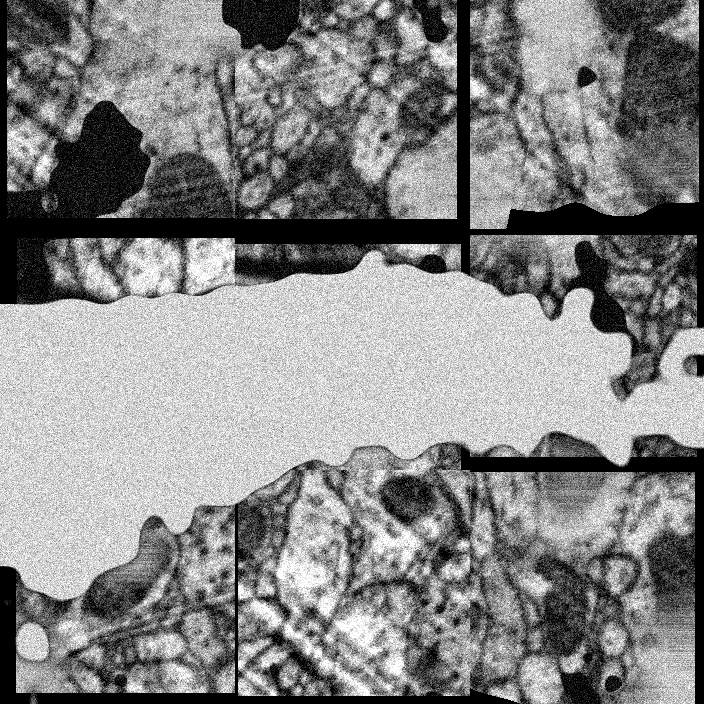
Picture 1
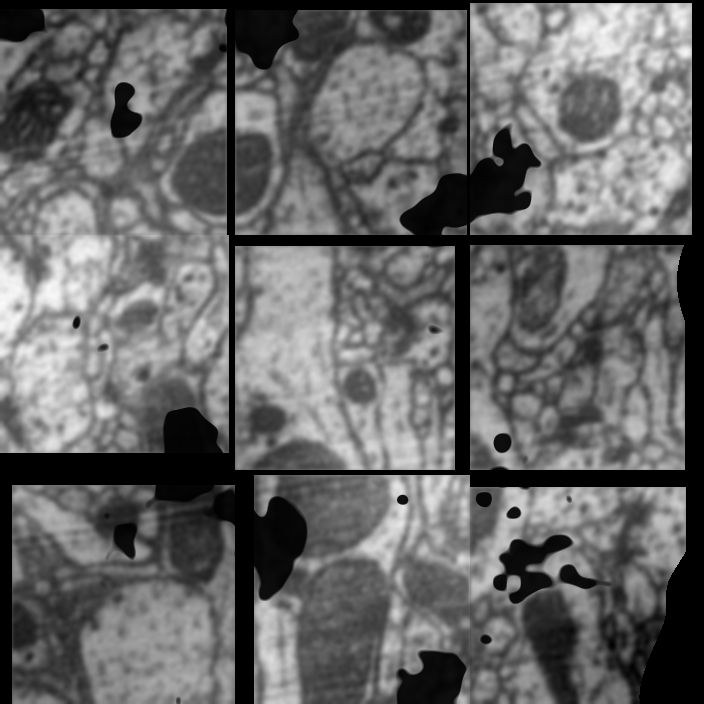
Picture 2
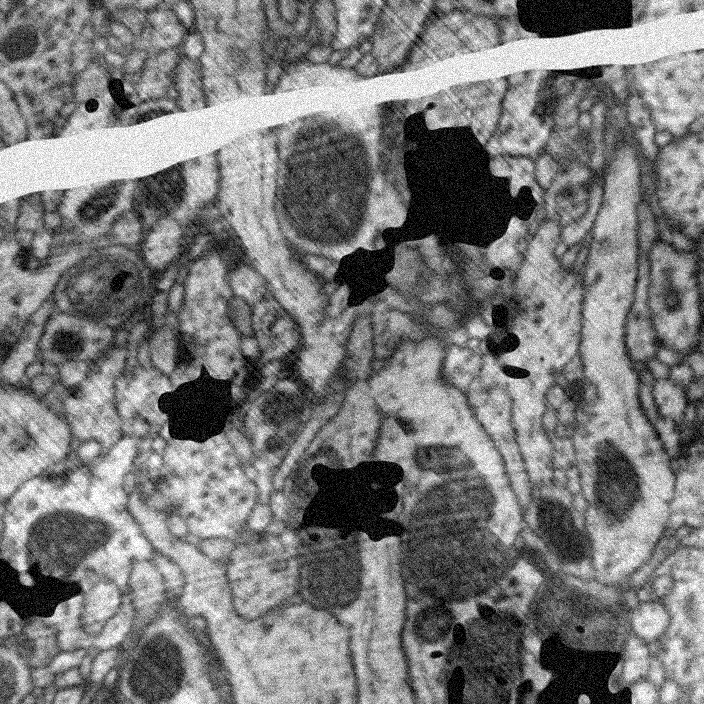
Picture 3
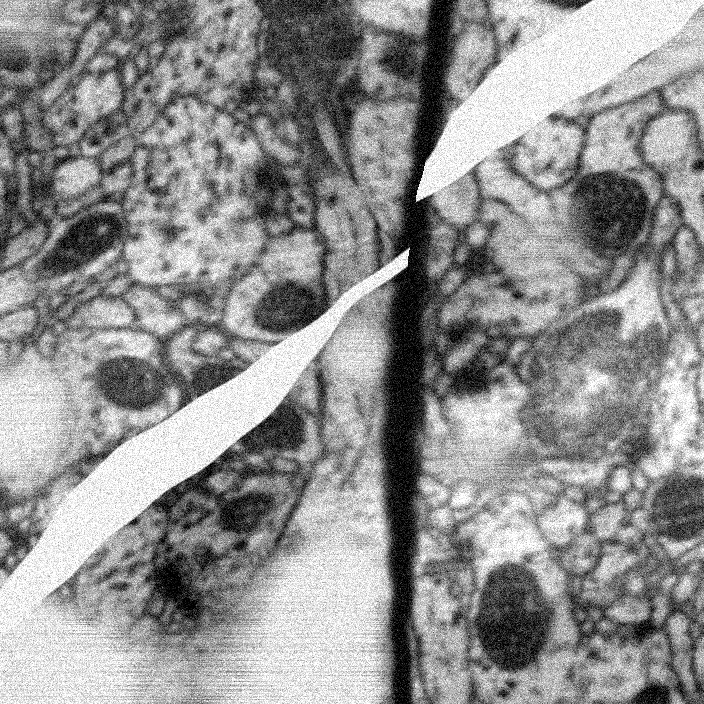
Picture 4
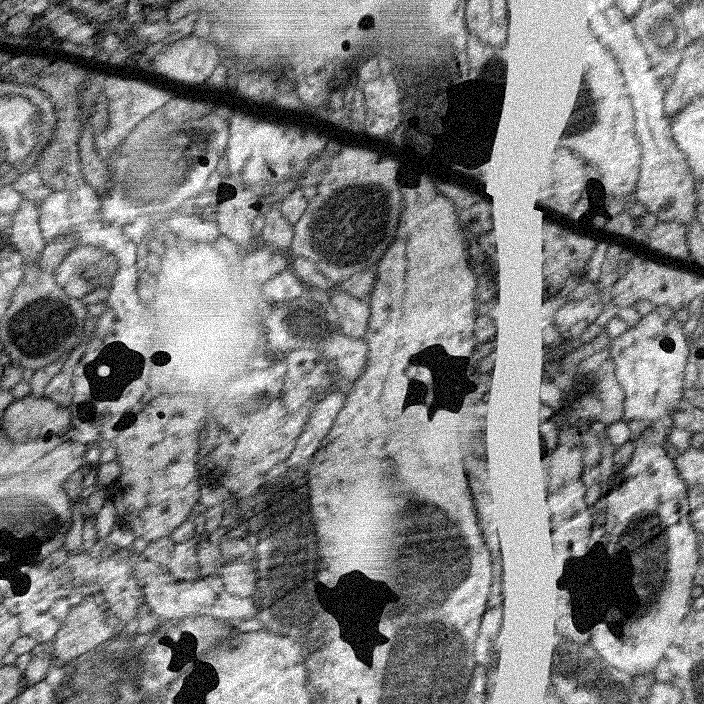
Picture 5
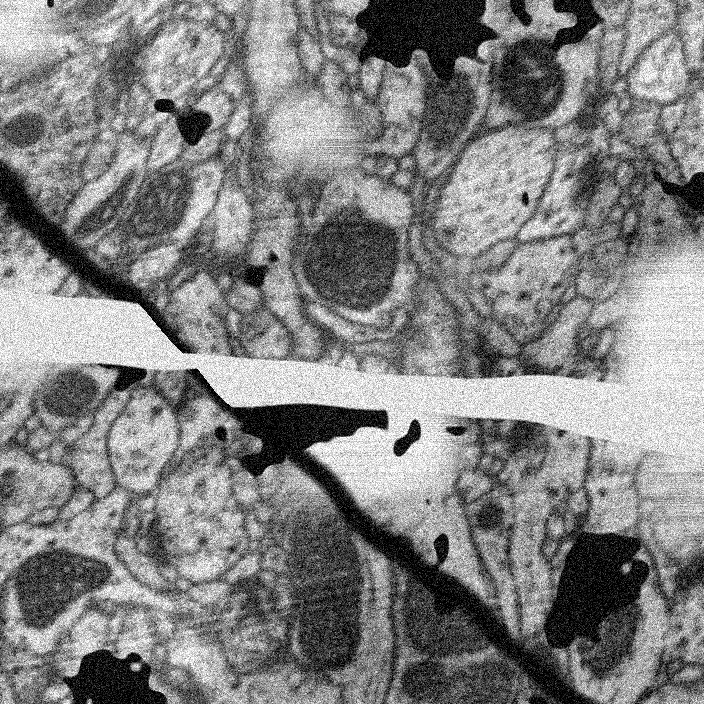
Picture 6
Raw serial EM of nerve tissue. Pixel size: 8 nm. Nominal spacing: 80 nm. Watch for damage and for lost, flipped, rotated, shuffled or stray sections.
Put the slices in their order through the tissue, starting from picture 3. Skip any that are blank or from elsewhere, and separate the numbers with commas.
3, 6, 2, 5, 1, 4

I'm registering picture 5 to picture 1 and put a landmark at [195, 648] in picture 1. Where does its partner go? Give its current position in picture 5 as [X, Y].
[233, 238]

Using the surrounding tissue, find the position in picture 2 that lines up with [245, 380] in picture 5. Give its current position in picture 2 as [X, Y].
[130, 297]

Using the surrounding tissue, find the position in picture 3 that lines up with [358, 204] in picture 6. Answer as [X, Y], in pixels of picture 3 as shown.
[325, 120]

